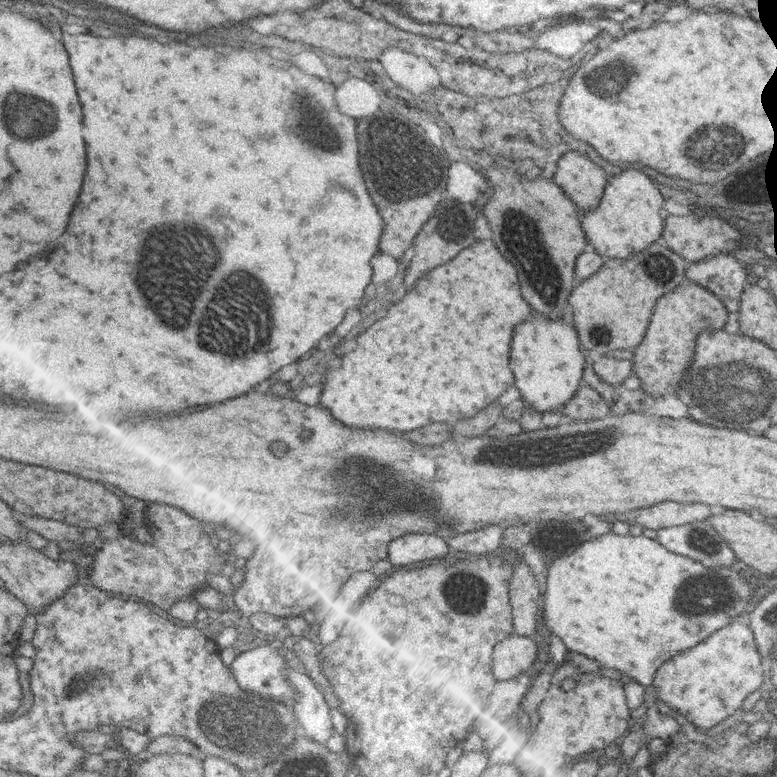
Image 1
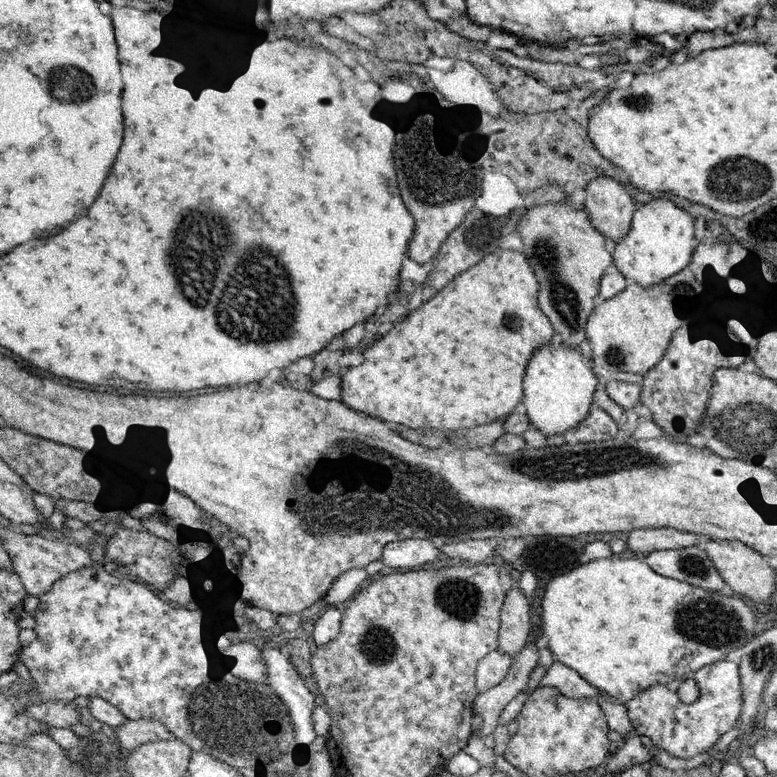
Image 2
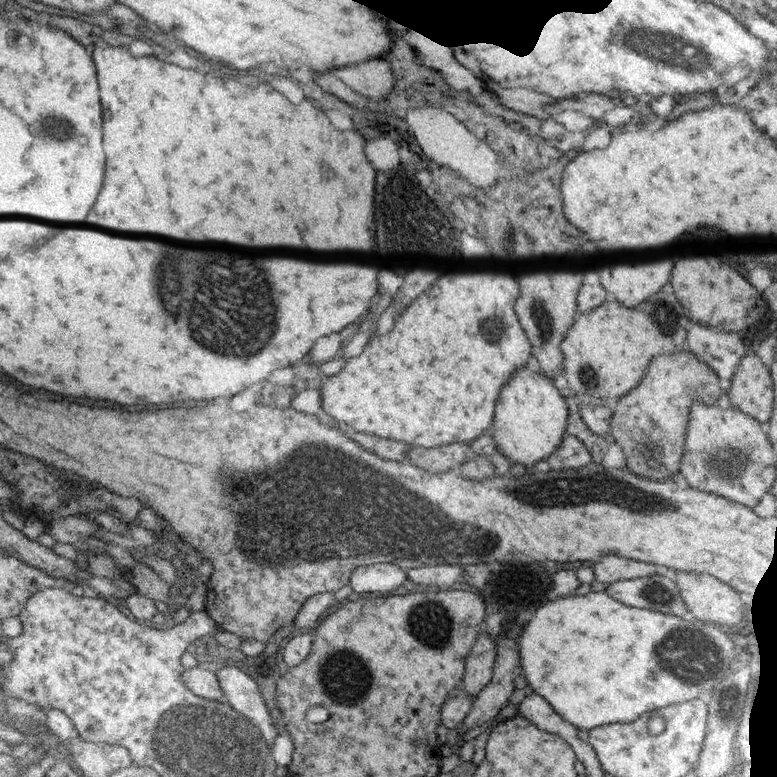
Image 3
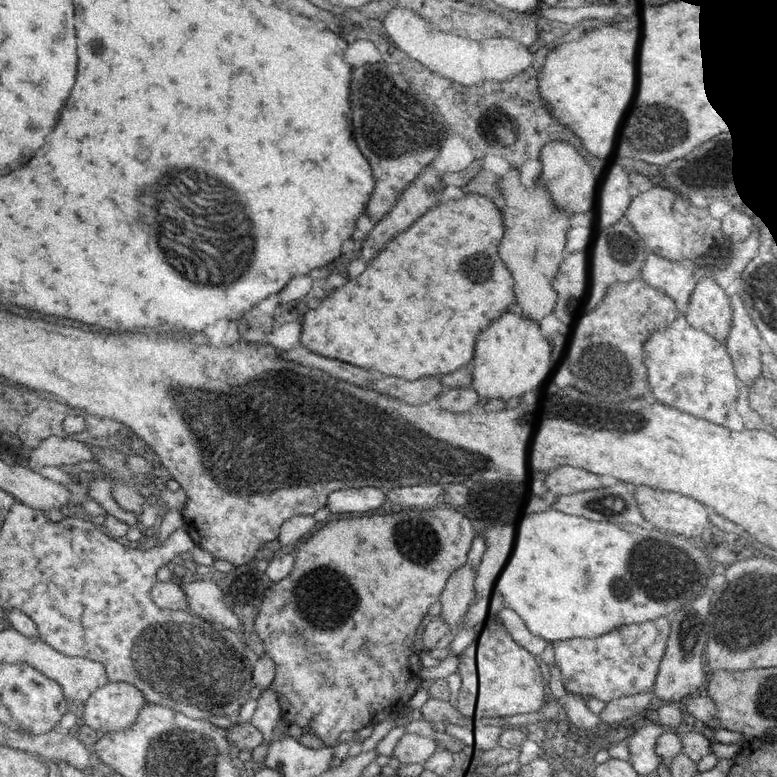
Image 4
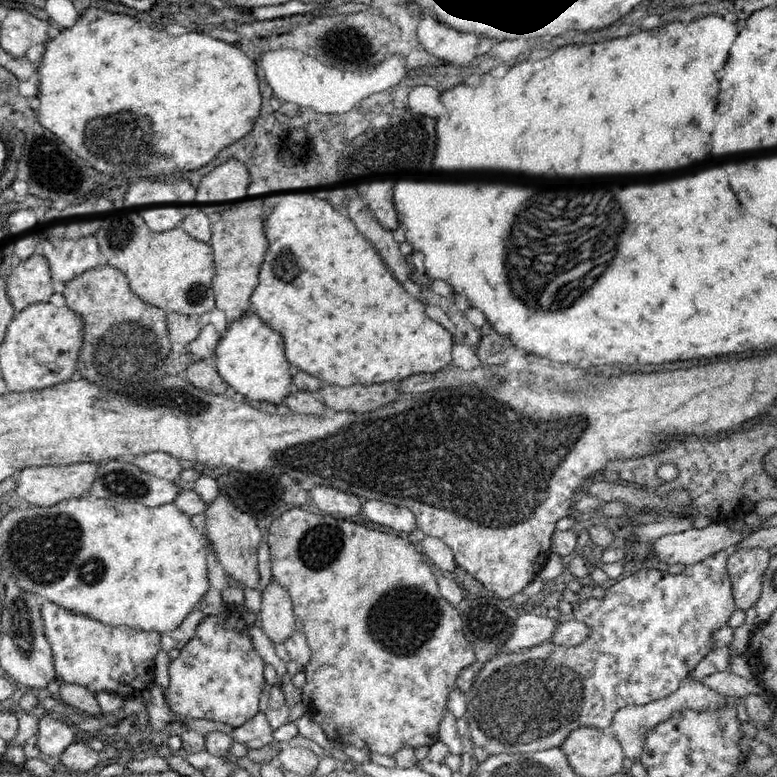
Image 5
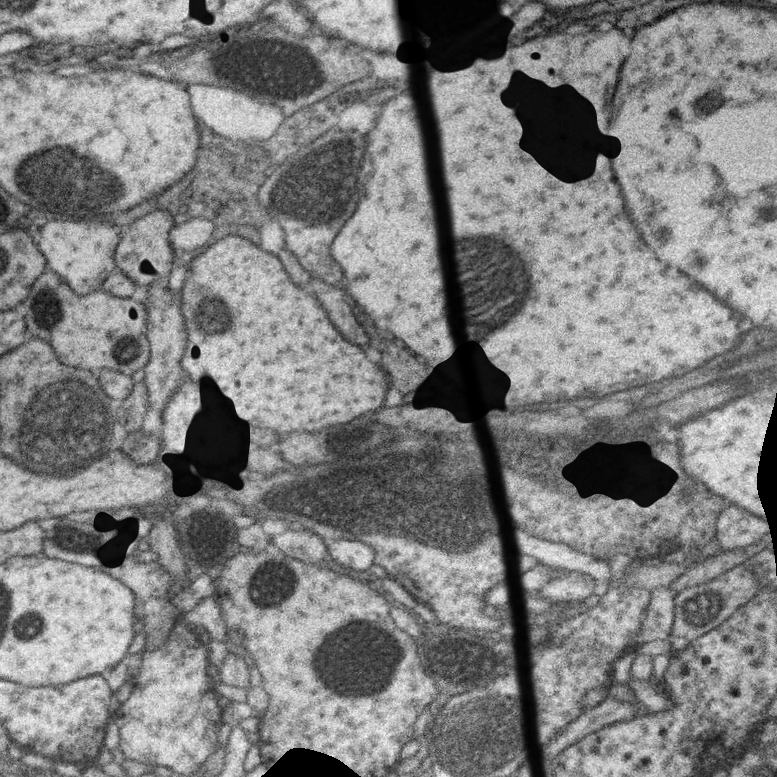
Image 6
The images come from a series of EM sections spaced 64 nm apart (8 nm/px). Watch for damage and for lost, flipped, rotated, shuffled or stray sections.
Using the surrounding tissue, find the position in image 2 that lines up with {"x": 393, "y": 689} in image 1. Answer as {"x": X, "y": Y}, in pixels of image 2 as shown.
{"x": 386, "y": 696}

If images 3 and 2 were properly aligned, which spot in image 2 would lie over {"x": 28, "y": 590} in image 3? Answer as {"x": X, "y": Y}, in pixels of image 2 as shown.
{"x": 57, "y": 570}

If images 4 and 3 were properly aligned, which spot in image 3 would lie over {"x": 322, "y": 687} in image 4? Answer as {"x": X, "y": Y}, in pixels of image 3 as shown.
{"x": 339, "y": 770}

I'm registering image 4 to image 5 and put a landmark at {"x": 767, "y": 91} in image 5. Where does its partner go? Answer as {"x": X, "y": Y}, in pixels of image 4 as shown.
{"x": 23, "y": 9}

